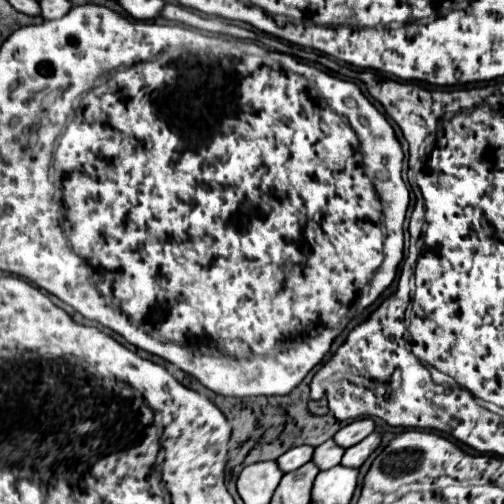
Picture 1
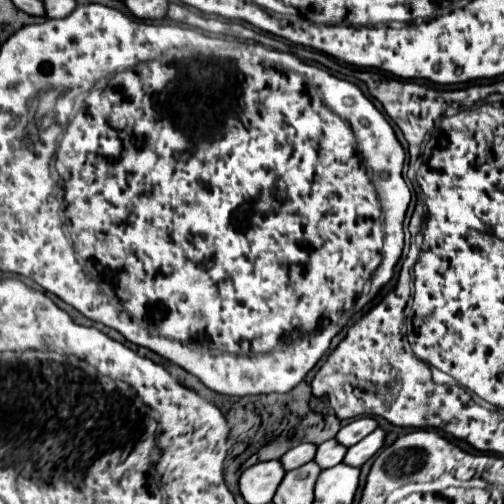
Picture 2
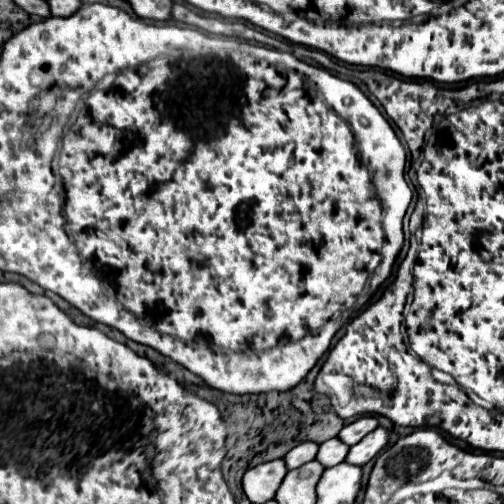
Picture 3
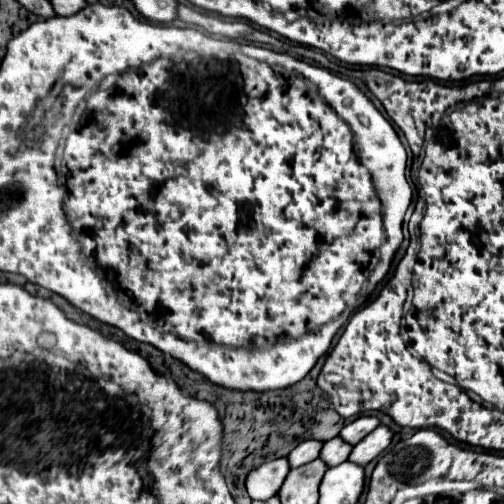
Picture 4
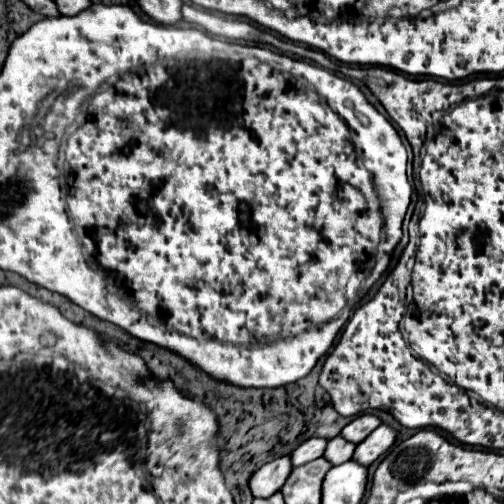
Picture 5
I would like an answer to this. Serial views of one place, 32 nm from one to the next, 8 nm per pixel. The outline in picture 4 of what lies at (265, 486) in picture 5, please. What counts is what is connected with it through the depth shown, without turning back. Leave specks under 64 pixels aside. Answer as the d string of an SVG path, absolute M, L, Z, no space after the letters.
M286 458L264 462L262 466L254 468L246 476L248 496L252 500L268 500L268 498L276 496L276 492L282 486L288 472L290 472L290 468L288 468Z

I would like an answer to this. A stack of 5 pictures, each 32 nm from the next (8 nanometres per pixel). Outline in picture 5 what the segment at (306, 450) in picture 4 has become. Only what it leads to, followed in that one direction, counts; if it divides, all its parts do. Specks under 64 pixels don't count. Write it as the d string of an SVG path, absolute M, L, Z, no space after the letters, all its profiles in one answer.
M310 438L306 442L302 442L292 454L290 454L290 460L292 460L292 466L302 466L310 460L316 460L322 456L324 448L326 448L328 440L324 438Z

